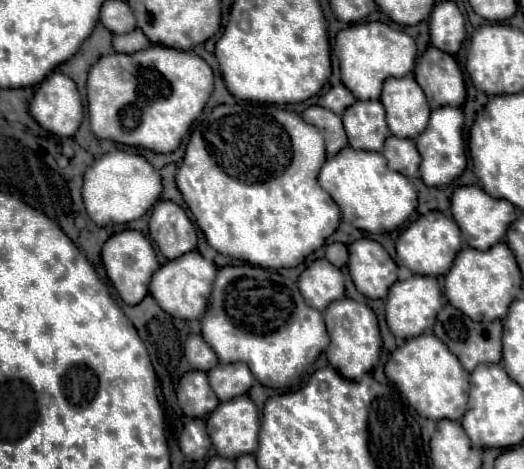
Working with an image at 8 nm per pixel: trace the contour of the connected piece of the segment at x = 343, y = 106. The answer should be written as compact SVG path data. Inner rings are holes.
M337 84L337 86L331 86L319 100L319 104L323 108L329 108L333 110L335 114L343 114L351 104L355 102L355 96L343 86L343 84Z

